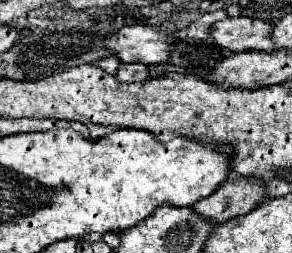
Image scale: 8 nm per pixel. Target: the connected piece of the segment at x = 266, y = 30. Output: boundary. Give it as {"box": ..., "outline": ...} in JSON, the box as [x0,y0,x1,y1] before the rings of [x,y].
{"box":[212,16,274,52],"outline":[[[236,16],[216,22],[212,26],[212,38],[214,44],[218,44],[220,48],[228,48],[232,52],[246,52],[246,50],[272,52],[274,50],[272,30],[274,24],[270,20]]]}

